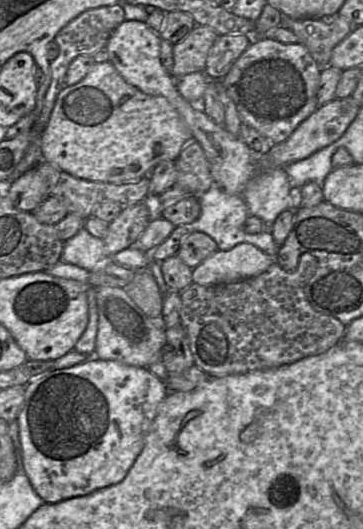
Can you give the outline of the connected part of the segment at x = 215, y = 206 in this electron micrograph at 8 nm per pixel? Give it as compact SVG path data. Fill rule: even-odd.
M212 186L208 191L198 196L201 212L199 217L191 224L182 225L191 231L203 232L209 235L217 244L218 250L226 251L240 243L249 243L277 262L279 246L275 243L269 230L257 234L248 234L243 231L243 224L249 216L249 210L241 195L230 195L221 190L218 186Z

